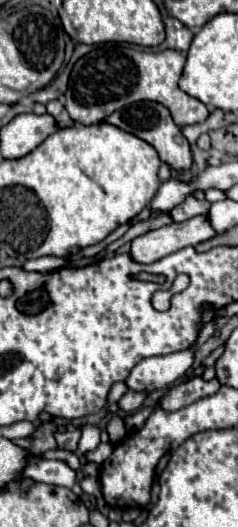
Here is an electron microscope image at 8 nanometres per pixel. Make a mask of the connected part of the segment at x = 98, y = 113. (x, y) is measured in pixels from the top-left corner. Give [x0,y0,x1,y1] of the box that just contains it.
[65,43,209,127]

